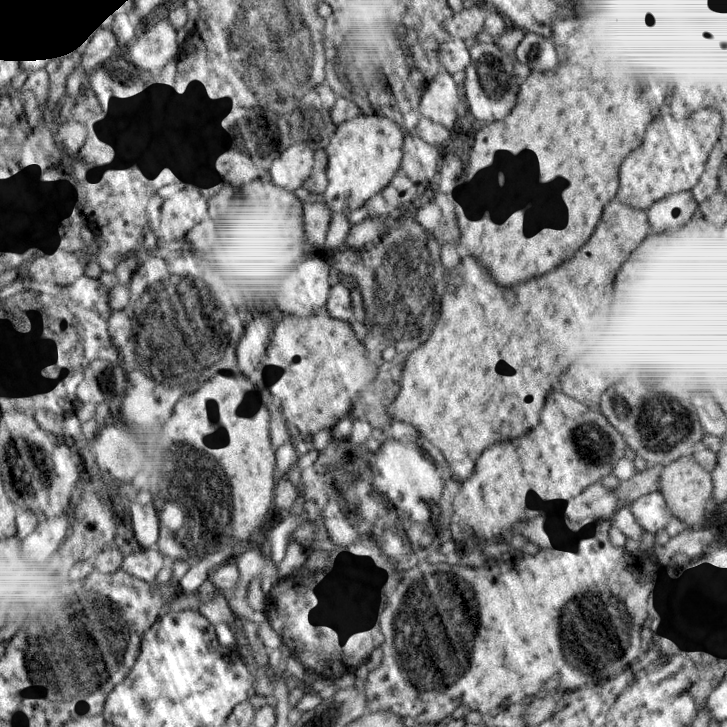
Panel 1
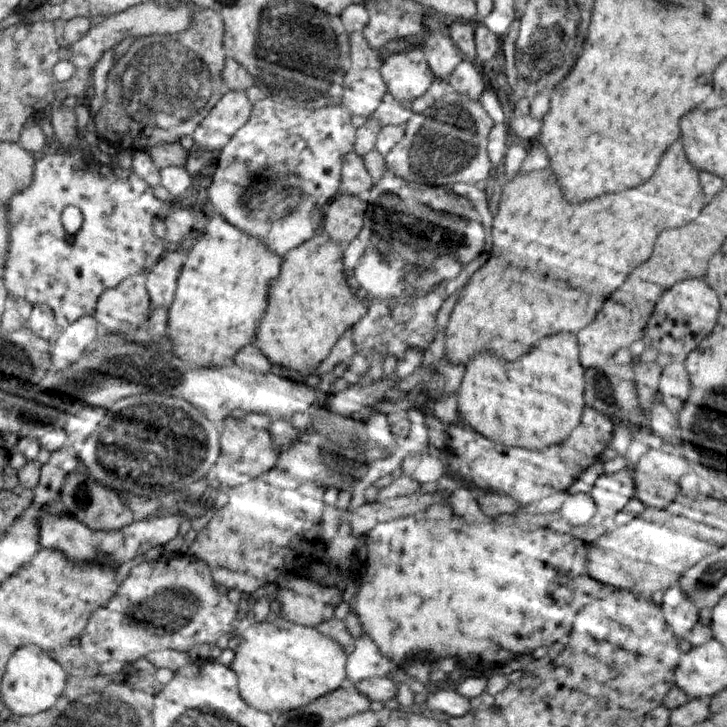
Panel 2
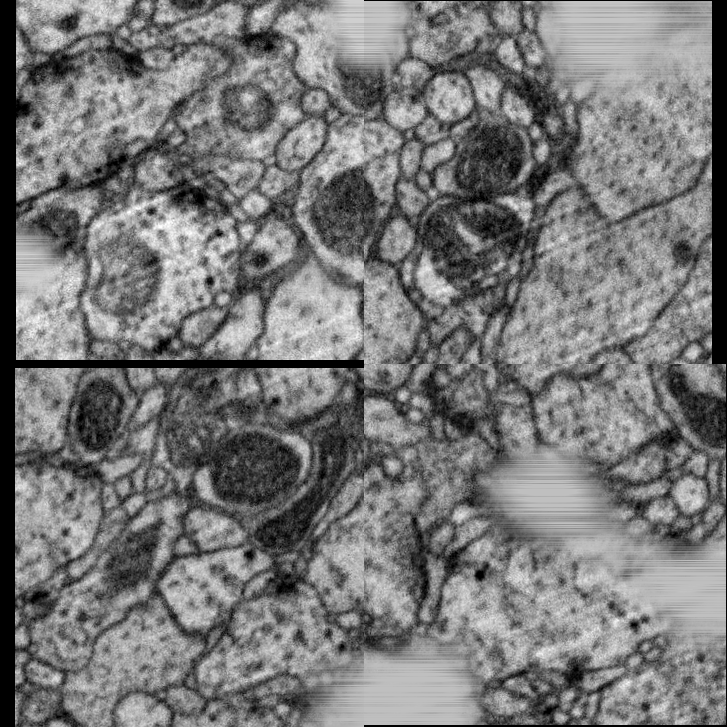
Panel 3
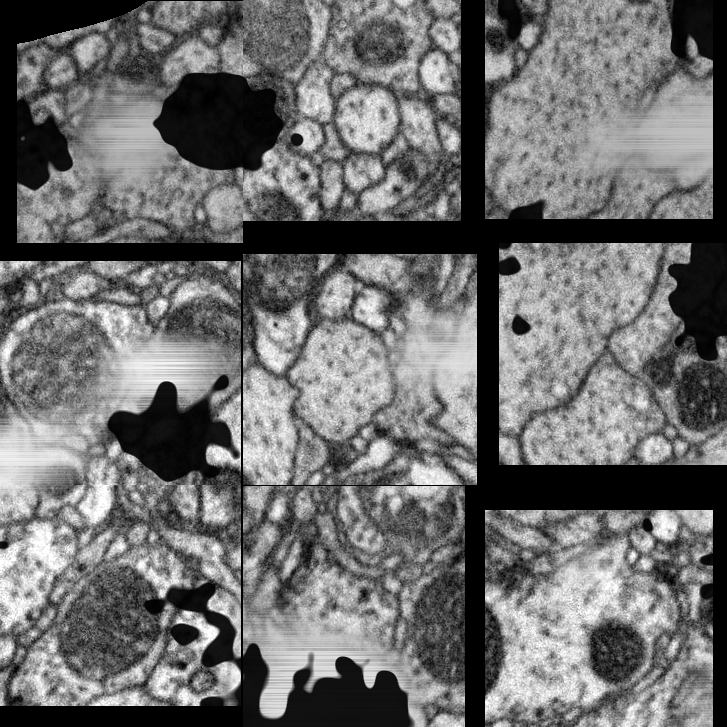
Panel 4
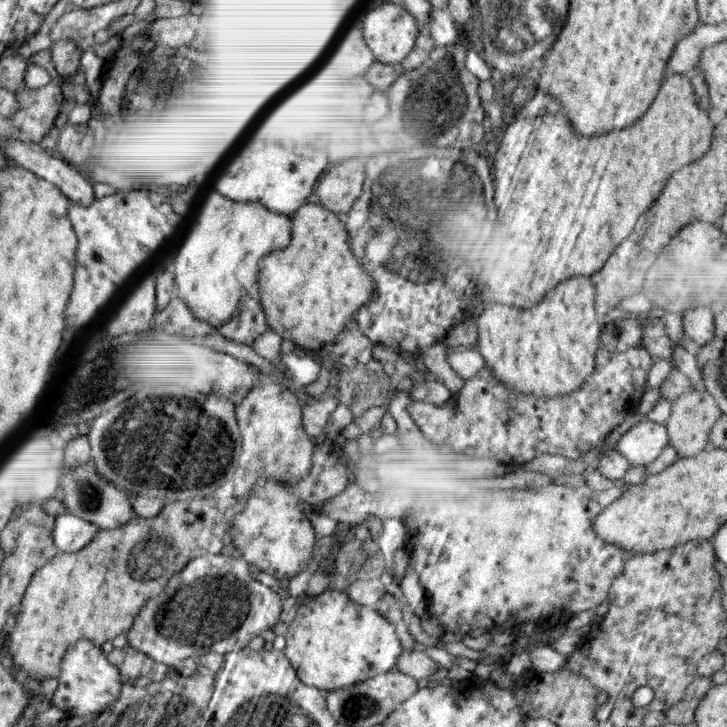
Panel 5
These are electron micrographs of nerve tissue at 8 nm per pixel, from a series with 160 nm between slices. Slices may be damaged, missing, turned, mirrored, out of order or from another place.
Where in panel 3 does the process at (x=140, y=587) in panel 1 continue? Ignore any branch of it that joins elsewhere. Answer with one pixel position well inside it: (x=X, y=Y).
(x=125, y=578)

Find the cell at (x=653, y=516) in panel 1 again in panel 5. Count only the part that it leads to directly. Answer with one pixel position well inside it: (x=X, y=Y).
(x=641, y=444)

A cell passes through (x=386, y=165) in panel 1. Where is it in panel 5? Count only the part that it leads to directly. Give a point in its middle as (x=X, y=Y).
(x=389, y=30)

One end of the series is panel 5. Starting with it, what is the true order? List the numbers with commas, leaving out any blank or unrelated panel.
5, 2, 3, 4, 1

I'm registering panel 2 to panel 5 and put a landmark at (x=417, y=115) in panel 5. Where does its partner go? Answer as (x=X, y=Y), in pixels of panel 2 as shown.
(x=431, y=144)

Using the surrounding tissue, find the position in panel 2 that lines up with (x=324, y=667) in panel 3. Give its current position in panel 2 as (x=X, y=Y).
(x=211, y=643)

